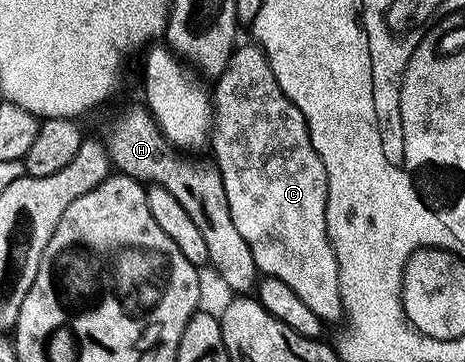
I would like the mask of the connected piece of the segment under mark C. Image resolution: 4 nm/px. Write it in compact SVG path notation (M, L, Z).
M257 43L235 47L230 56L228 66L222 70L221 76L217 77L215 88L212 88L212 131L208 137L209 147L214 147L214 160L216 171L222 175L224 182L224 194L228 194L228 210L232 214L232 222L236 222L236 230L240 230L240 238L248 244L248 250L252 250L255 269L267 276L280 278L284 286L292 286L296 294L300 294L302 301L307 304L323 321L343 319L342 299L338 297L338 263L334 257L334 247L326 233L326 203L328 202L328 178L324 170L324 162L320 154L316 154L316 146L312 146L310 131L306 125L304 114L288 98L276 78L270 59L262 51Z

